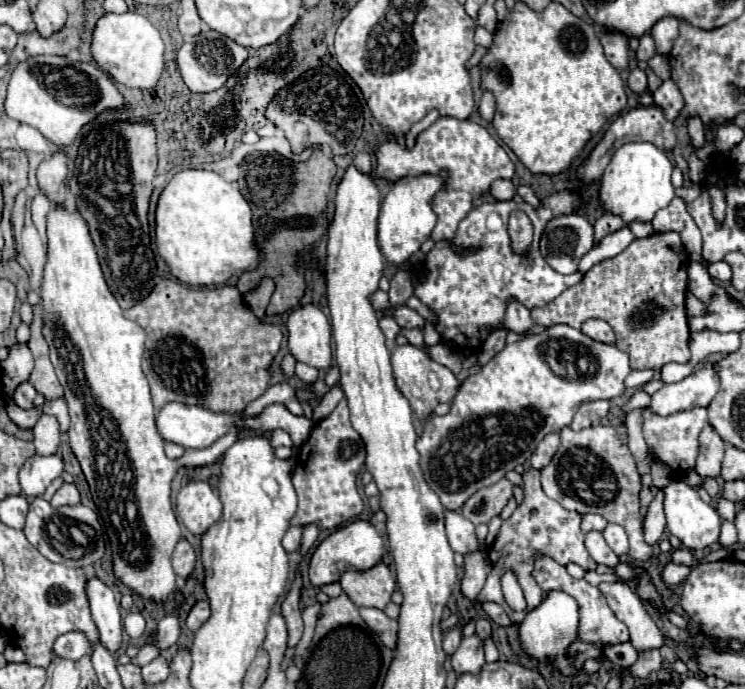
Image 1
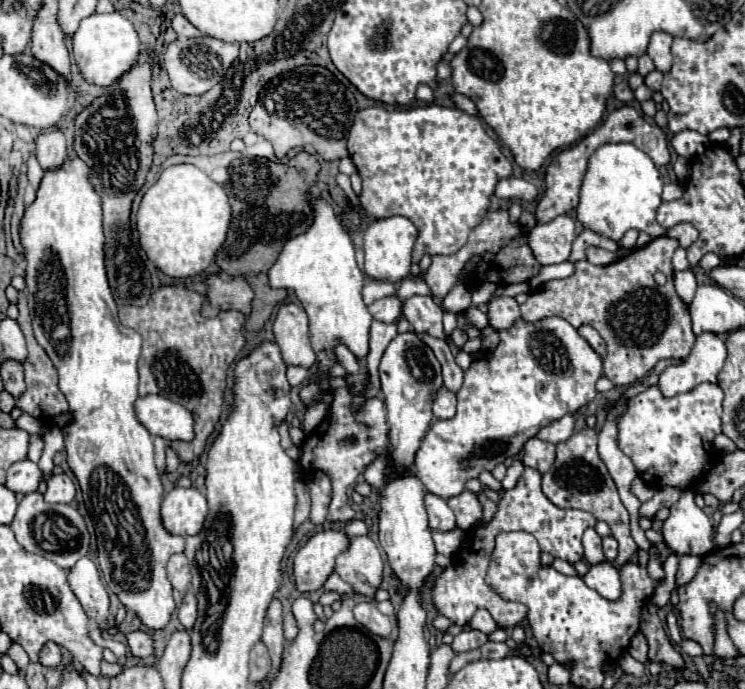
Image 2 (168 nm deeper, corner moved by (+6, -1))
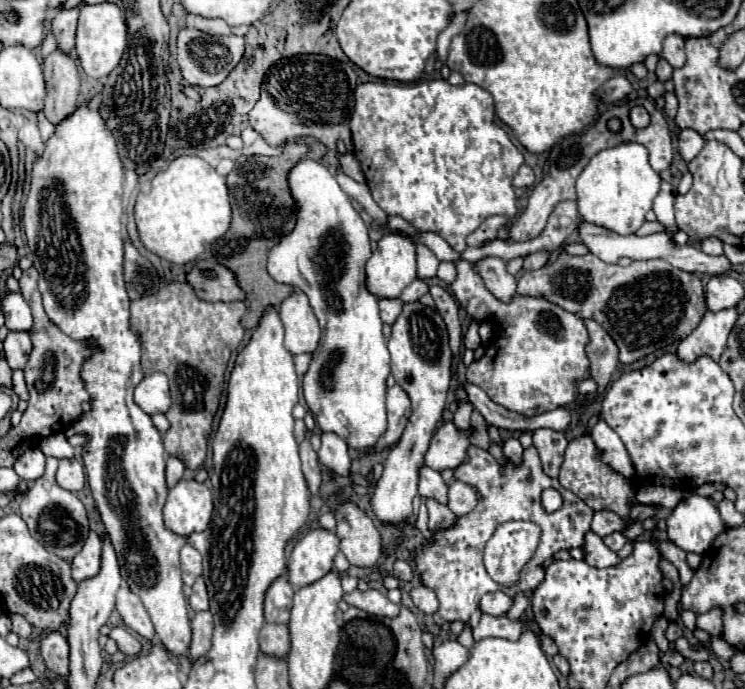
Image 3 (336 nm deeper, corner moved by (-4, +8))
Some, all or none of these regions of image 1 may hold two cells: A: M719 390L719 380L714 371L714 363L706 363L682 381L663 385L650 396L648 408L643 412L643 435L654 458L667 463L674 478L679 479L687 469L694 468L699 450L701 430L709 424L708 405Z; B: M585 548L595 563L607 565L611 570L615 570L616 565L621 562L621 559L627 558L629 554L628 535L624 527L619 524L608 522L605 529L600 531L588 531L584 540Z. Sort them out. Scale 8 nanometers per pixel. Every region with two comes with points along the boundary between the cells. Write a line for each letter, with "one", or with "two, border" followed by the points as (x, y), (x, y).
A: two, border (648, 407), (660, 416), (668, 416), (694, 405), (707, 408)
B: two, border (602, 532), (604, 541), (620, 559)

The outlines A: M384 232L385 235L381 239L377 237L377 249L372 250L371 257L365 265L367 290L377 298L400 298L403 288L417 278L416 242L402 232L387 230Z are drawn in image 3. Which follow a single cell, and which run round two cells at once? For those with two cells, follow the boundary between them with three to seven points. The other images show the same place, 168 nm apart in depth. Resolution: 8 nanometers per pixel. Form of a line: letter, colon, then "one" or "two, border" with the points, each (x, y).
A: one

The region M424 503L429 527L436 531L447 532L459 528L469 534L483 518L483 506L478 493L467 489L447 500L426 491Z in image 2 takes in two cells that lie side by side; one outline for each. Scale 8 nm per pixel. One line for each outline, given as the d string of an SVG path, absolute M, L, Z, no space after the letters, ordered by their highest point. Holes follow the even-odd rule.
M465 489L461 494L447 499L447 505L453 510L456 518L456 528L464 530L466 534L481 522L483 518L483 506L478 493Z
M426 491L424 497L429 527L440 532L456 529L456 518L453 510L447 505L447 500Z

